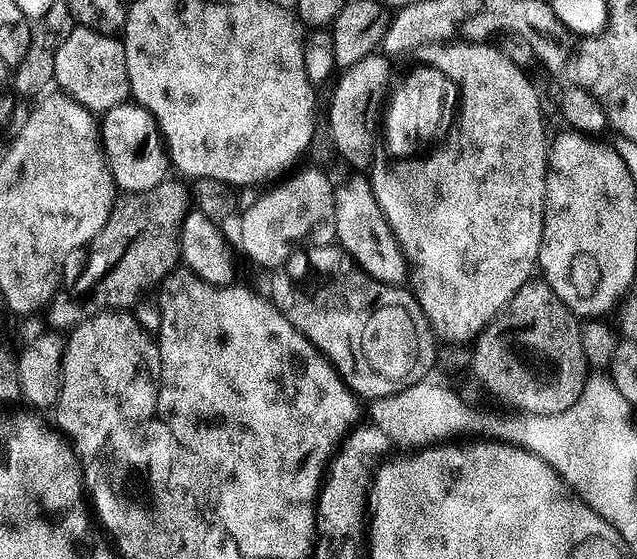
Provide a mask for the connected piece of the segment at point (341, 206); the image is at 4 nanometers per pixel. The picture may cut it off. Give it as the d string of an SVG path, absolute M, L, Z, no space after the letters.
M351 175L335 185L335 229L334 240L373 279L386 285L399 285L409 277L409 266L399 246L399 240L391 234L377 199L373 195L370 180L363 175Z

